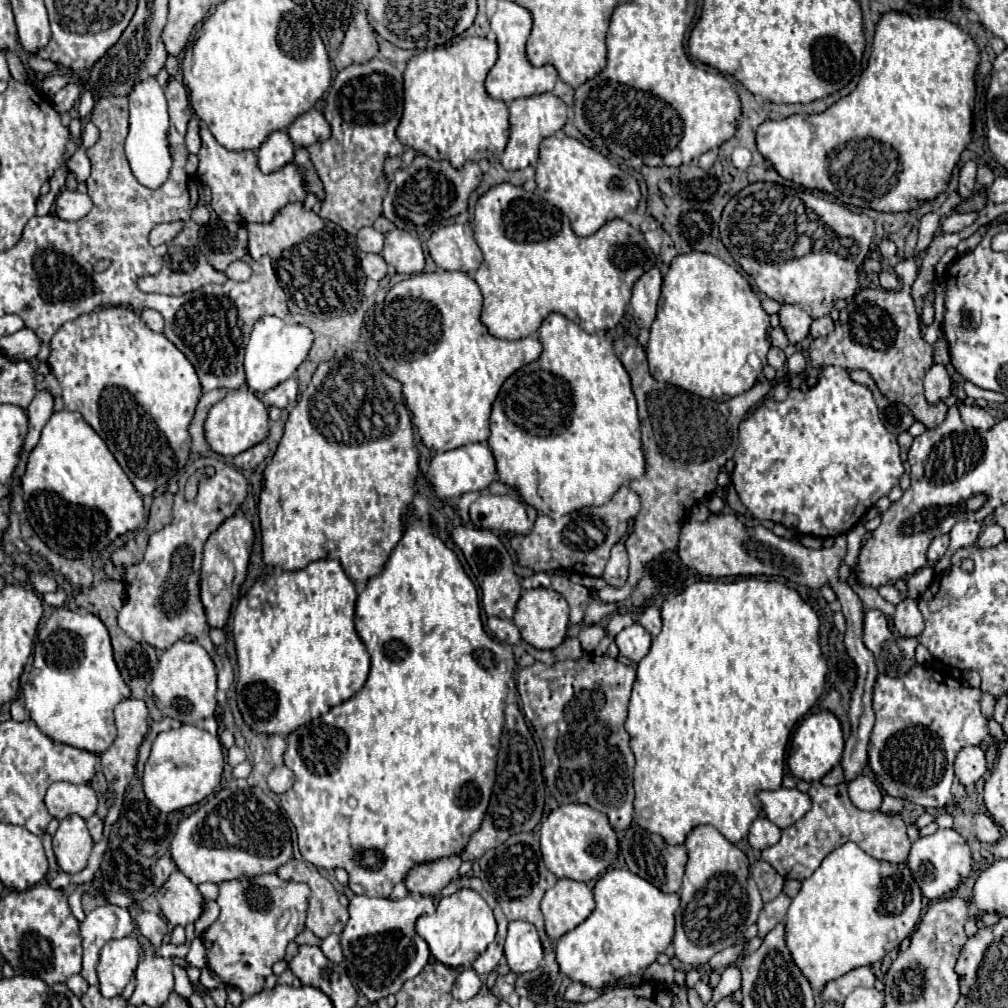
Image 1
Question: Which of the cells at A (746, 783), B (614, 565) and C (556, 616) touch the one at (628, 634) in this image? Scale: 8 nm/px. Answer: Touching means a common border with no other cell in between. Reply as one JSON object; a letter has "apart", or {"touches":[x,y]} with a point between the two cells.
{"A":{"touches":[647,651]},"B":"apart","C":"apart"}

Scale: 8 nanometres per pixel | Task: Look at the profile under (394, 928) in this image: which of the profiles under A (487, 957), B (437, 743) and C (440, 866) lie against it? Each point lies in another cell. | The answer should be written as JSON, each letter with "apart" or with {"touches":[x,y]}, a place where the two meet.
{"A":"apart","B":{"touches":[370,896]},"C":{"touches":[420,894]}}

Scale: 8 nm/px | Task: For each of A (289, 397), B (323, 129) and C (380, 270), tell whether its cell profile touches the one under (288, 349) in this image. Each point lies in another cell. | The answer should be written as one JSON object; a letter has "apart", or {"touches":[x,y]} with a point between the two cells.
{"A":{"touches":[277,385]},"B":"apart","C":"apart"}

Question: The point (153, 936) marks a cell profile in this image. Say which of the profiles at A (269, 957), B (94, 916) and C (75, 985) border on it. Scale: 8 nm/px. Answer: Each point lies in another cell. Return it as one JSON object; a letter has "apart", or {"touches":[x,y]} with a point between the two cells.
{"A":"apart","B":{"touches":[133,921]},"C":"apart"}

